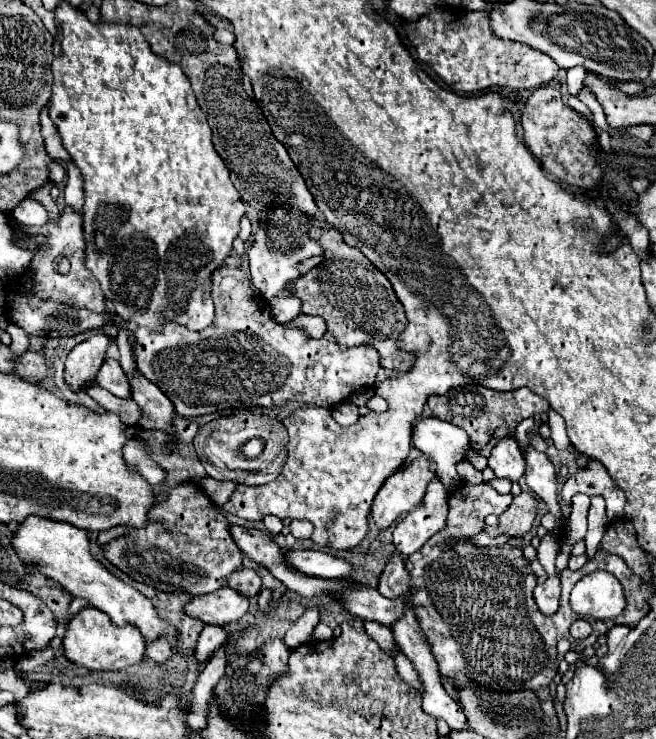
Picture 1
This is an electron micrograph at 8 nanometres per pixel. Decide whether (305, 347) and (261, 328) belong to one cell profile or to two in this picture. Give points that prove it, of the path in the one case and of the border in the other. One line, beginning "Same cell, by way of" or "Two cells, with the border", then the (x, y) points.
Same cell, by way of (301, 350)

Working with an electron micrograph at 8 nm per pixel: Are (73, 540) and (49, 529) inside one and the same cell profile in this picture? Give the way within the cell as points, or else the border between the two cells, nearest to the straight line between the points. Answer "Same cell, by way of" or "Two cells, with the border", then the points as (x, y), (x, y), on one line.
Same cell, by way of (65, 542)

